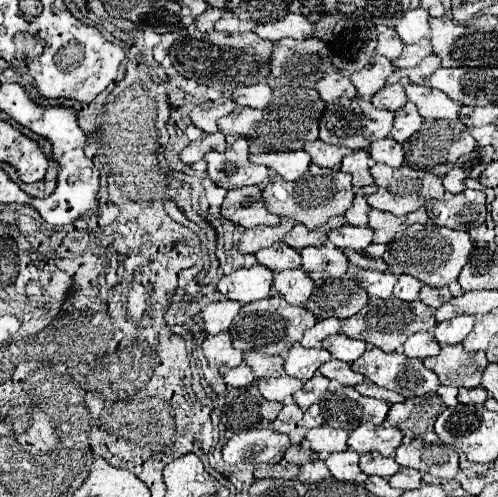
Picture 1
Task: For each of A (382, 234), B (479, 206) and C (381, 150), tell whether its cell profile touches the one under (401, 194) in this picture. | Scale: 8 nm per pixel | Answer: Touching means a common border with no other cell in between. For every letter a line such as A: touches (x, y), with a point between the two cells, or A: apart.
A: touches (388, 211)
B: touches (436, 199)
C: touches (388, 165)

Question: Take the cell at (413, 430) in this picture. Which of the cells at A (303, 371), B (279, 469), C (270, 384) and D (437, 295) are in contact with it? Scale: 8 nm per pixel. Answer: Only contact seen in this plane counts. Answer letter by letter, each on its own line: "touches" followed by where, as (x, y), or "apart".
A: apart
B: apart
C: apart
D: apart

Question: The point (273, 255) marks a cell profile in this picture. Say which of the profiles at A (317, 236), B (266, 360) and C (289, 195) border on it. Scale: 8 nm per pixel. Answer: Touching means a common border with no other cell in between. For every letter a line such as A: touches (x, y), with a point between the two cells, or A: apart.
A: touches (291, 246)
B: apart
C: apart

